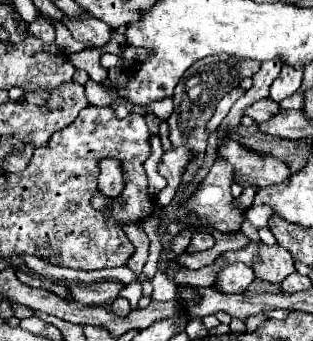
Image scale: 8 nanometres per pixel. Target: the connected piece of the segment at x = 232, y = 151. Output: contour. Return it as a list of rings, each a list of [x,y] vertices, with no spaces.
[[[228,140],[218,148],[218,154],[234,166],[234,178],[242,186],[272,186],[290,178],[290,166],[274,154],[258,154],[248,146]]]

